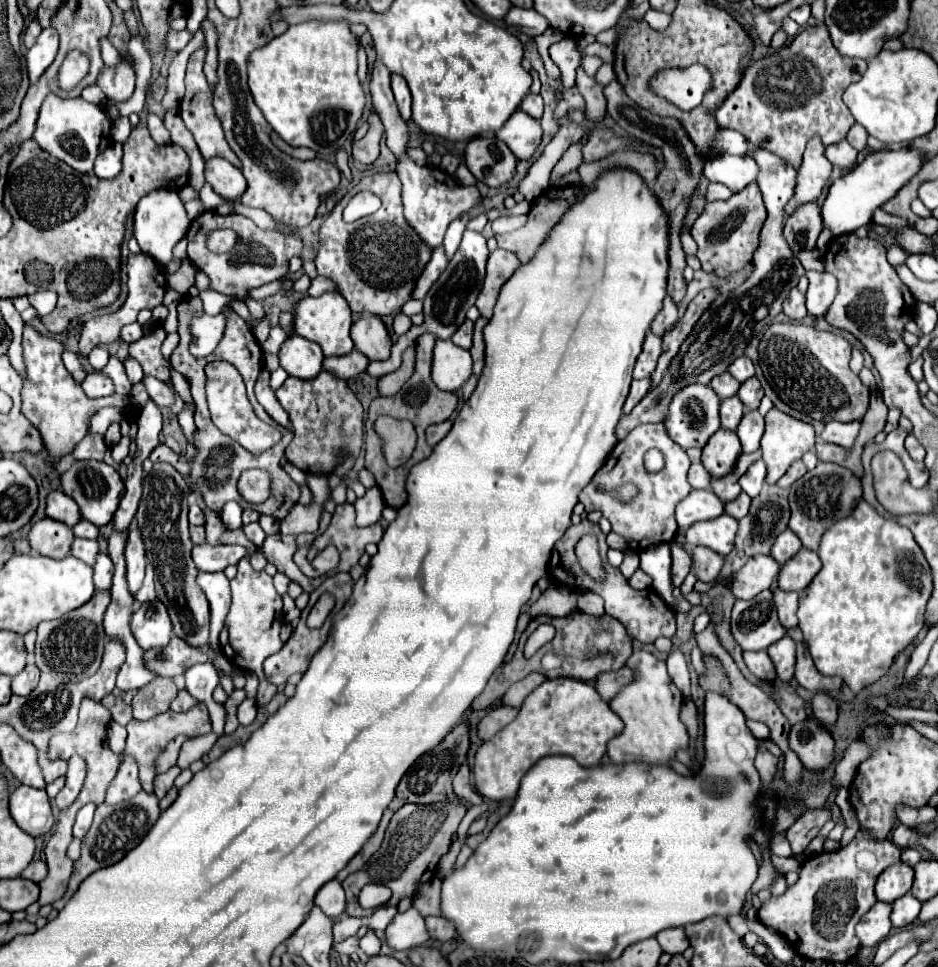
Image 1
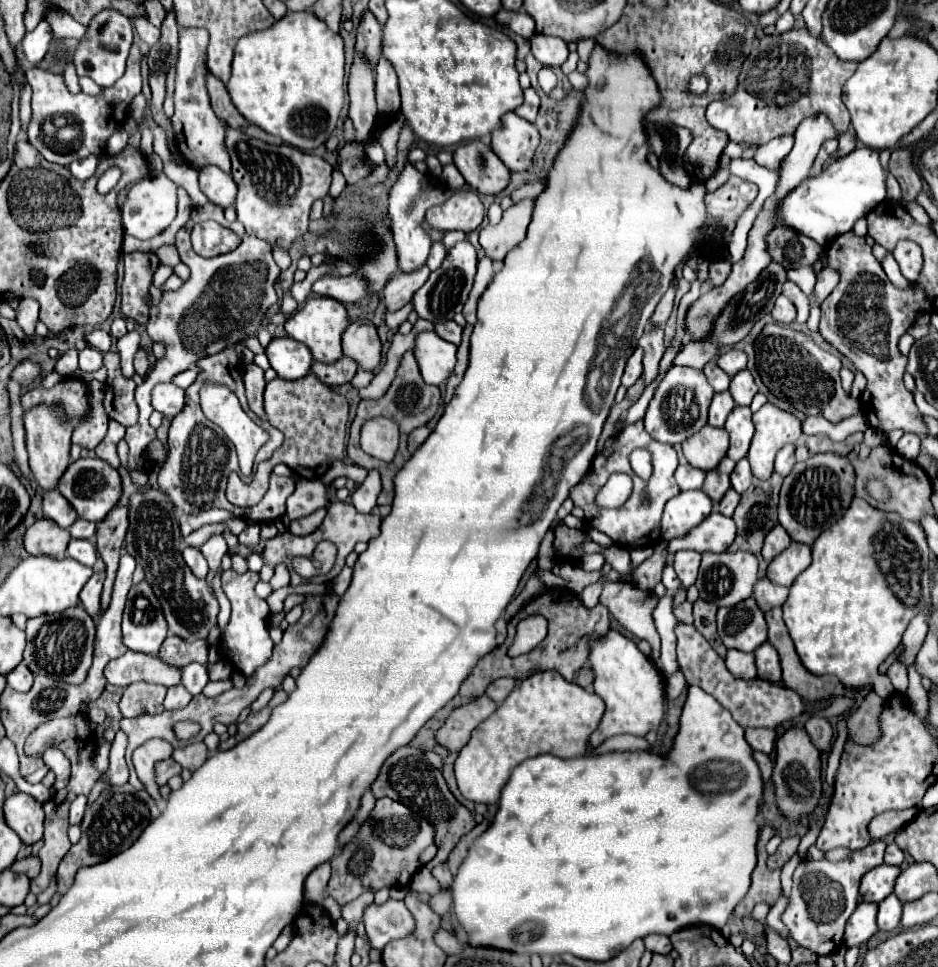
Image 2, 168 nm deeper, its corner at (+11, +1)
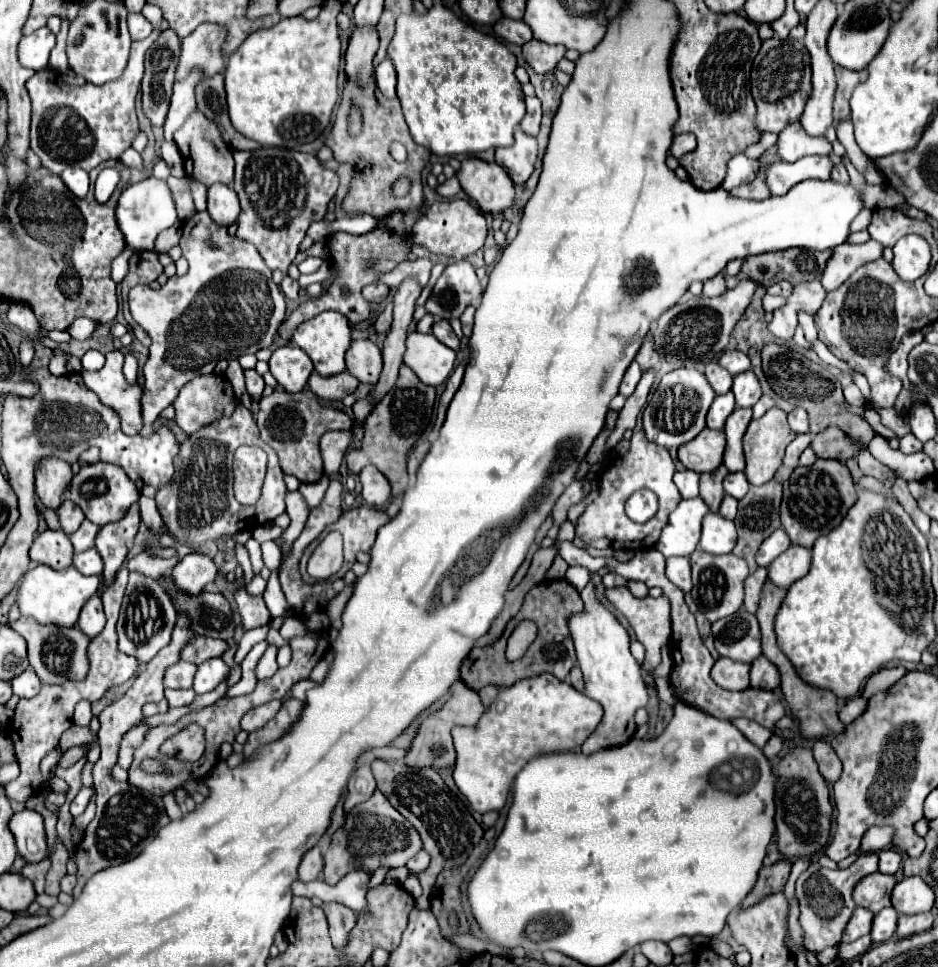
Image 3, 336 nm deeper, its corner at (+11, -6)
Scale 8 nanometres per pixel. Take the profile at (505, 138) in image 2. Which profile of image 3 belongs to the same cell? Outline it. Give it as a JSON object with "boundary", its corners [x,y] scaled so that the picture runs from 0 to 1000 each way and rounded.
{"boundary":[[[554,132],[548,137],[548,149],[542,153],[529,153],[529,168],[539,174],[548,190],[559,190],[569,178],[574,161],[574,147]]]}

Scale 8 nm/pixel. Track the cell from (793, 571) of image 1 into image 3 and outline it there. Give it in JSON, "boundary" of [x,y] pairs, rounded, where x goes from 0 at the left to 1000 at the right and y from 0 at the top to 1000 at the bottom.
{"boundary":[[[842,565],[819,585],[819,600],[829,608],[840,610],[840,606],[859,596],[861,589],[864,589],[864,571],[855,565]]]}

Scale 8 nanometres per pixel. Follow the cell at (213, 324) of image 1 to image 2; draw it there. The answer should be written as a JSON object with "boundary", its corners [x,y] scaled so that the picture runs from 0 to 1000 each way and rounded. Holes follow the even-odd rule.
{"boundary":[[[220,210],[217,214],[205,216],[203,229],[188,241],[188,257],[190,262],[200,262],[203,286],[200,291],[196,291],[196,295],[190,301],[173,301],[173,309],[168,311],[168,315],[162,315],[162,309],[158,309],[160,332],[156,336],[156,342],[164,355],[175,355],[177,365],[173,371],[166,371],[154,396],[145,400],[145,419],[149,423],[149,433],[143,442],[134,444],[134,458],[139,462],[136,475],[141,485],[154,483],[154,466],[166,454],[166,444],[160,442],[158,437],[158,431],[164,425],[162,421],[164,398],[181,394],[186,388],[203,382],[213,371],[235,365],[243,357],[254,357],[260,351],[273,346],[275,340],[281,336],[284,322],[296,311],[292,295],[299,284],[299,278],[290,268],[288,253],[275,245],[264,243],[258,231],[254,229],[243,231],[239,218],[235,214],[228,214],[228,210]],[[222,226],[241,231],[241,235],[256,245],[258,251],[254,253],[252,260],[226,268],[217,268],[211,262],[207,262],[203,251],[203,237],[209,229],[222,229]]]}

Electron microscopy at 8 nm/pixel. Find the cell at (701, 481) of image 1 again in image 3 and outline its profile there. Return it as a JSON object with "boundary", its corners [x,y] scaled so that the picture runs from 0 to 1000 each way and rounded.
{"boundary":[[[725,486],[719,490],[719,501],[725,507],[727,515],[744,513],[744,496],[746,496],[746,490],[742,490],[738,486]]]}

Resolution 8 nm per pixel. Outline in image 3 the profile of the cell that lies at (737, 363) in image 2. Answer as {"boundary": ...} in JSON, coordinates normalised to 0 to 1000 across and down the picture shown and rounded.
{"boundary":[[[772,362],[772,366],[768,368],[765,376],[770,381],[774,381],[780,389],[800,383],[800,370],[793,364],[789,364],[789,362]]]}

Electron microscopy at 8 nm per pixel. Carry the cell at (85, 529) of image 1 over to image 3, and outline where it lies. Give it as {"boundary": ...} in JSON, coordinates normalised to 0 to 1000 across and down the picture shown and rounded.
{"boundary":[[[90,538],[87,544],[75,554],[75,558],[77,558],[77,563],[79,563],[79,569],[81,569],[81,571],[87,571],[87,569],[98,567],[104,548],[107,548],[107,546],[104,546],[102,542],[98,542],[96,538]]]}

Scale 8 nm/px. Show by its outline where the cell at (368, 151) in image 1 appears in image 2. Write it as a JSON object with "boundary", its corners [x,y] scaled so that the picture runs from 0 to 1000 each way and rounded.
{"boundary":[[[380,55],[371,80],[373,98],[373,123],[380,131],[380,148],[390,148],[401,133],[401,102],[399,102],[399,75],[397,65]]]}

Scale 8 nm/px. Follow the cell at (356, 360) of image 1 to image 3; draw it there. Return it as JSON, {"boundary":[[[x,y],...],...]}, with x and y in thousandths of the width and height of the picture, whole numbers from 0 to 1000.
{"boundary":[[[371,383],[352,391],[343,391],[339,385],[333,385],[328,393],[328,401],[343,414],[365,414],[369,407],[375,407],[380,399],[382,391],[377,391]]]}

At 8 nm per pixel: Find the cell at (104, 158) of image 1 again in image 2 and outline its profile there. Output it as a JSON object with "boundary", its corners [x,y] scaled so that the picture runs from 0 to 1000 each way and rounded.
{"boundary":[[[96,162],[96,164],[85,164],[85,166],[79,166],[72,171],[72,175],[77,177],[77,181],[85,187],[92,187],[100,181],[102,177],[102,171],[104,171],[104,162]]]}

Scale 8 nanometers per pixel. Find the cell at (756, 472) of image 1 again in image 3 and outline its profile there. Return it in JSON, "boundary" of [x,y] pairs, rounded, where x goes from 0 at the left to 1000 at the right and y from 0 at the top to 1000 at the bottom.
{"boundary":[[[783,488],[783,490],[776,490],[772,494],[774,511],[783,513],[785,517],[789,517],[797,509],[797,505],[800,505],[800,501],[797,501],[797,494],[795,494],[793,488]]]}

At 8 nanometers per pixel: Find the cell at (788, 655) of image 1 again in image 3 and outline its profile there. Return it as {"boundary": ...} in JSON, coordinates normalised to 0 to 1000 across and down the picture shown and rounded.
{"boundary":[[[808,678],[802,685],[800,709],[810,711],[810,714],[825,714],[832,709],[832,697],[829,697],[827,689],[817,678]]]}

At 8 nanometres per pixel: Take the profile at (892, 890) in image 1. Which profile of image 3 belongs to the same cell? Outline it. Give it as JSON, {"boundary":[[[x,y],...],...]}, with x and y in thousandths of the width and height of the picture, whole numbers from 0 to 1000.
{"boundary":[[[932,902],[923,908],[919,908],[919,912],[915,912],[915,916],[910,918],[910,933],[934,945],[940,939],[949,937],[949,925],[951,925],[953,916],[955,916],[953,906]]]}

